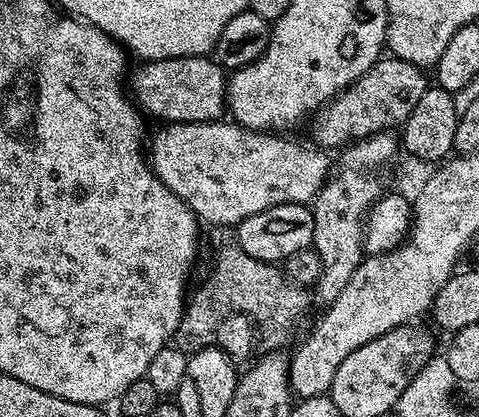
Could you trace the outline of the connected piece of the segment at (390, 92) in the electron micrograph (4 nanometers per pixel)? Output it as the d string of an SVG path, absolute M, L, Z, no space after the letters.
M392 54L380 58L369 70L365 70L365 74L361 74L361 78L354 80L345 91L338 92L334 100L314 113L310 121L310 139L324 150L339 150L378 132L398 129L409 114L413 114L413 106L417 106L421 94L425 94L429 86L426 74L428 76L422 67L399 60Z

